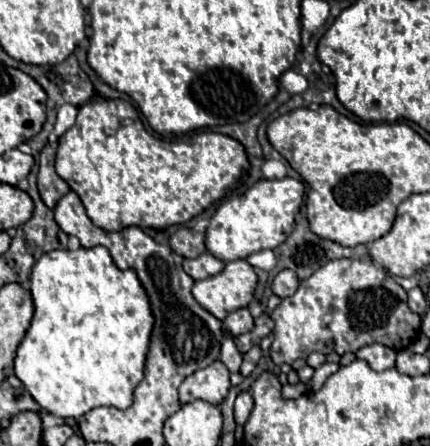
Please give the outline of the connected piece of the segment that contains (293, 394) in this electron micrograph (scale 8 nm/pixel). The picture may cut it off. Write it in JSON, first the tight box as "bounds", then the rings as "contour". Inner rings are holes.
{"bounds":[282,382,308,399],"contour":[[[302,382],[296,385],[289,383],[282,386],[282,396],[285,399],[296,399],[308,391],[308,386]]]}

